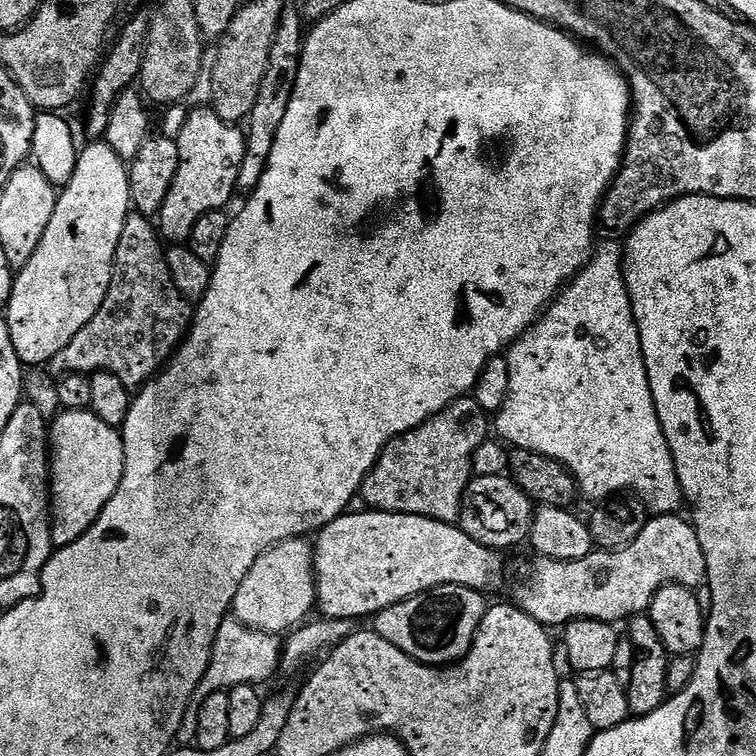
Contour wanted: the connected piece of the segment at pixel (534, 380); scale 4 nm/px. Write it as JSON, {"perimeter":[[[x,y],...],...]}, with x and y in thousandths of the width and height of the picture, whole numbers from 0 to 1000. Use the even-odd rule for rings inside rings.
{"perimeter":[[[804,315],[800,323],[787,324],[783,340],[759,369],[747,376],[739,392],[720,409],[713,423],[697,434],[677,459],[671,462],[669,475],[675,495],[675,516],[669,532],[653,550],[653,571],[668,589],[677,593],[694,593],[702,598],[717,601],[722,606],[735,608],[746,615],[762,634],[762,644],[769,657],[779,656],[783,664],[799,664],[813,657],[813,651],[843,651],[844,661],[857,671],[858,679],[870,683],[888,683],[906,671],[905,649],[897,638],[897,627],[892,616],[892,606],[886,601],[886,590],[881,585],[881,574],[876,574],[876,558],[870,558],[870,548],[865,537],[865,521],[860,521],[860,500],[854,495],[854,479],[849,474],[849,452],[844,442],[841,422],[836,414],[833,389],[825,372],[825,336],[819,321]]]}

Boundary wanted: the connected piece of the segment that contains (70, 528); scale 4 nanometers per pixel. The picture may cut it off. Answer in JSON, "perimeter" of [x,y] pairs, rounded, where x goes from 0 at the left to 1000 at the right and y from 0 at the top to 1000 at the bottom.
{"perimeter":[[[119,542],[81,544],[67,557],[66,594],[66,692],[70,726],[93,722],[135,680],[140,664],[151,659],[164,631],[164,579],[155,567],[140,563]]]}

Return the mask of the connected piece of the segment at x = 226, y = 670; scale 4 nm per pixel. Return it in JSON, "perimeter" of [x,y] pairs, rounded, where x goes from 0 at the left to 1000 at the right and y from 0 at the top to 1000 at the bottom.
{"perimeter":[[[302,815],[294,828],[290,829],[284,841],[283,854],[279,860],[278,876],[269,892],[267,902],[253,921],[246,944],[242,946],[241,958],[237,960],[231,976],[234,988],[253,988],[261,976],[262,943],[267,937],[267,929],[279,918],[302,914],[316,906],[336,905],[349,906],[369,886],[373,876],[373,849],[364,837],[336,835],[335,831],[324,828],[311,816]]]}

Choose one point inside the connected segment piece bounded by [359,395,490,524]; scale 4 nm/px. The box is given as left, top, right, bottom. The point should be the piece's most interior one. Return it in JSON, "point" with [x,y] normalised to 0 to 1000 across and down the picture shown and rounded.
{"point":[561,624]}

